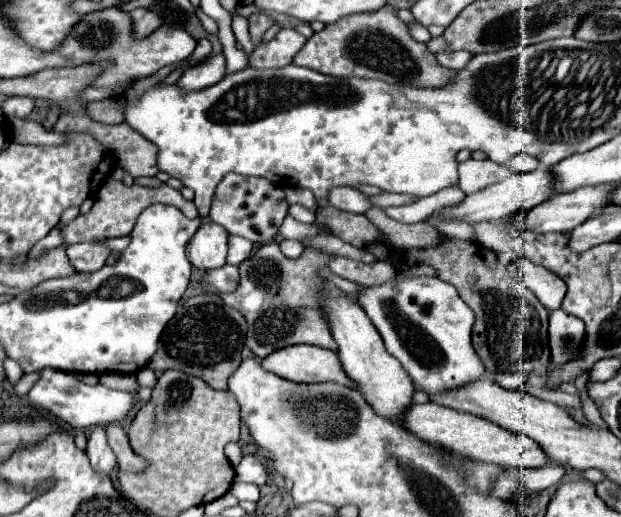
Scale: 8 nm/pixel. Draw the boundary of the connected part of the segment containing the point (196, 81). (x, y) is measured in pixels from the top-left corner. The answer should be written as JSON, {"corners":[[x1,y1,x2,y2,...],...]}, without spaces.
{"corners":[[214,54,204,58,200,64,188,68,178,82,184,90,202,90,206,86,220,82,224,76,226,76,224,54]]}

